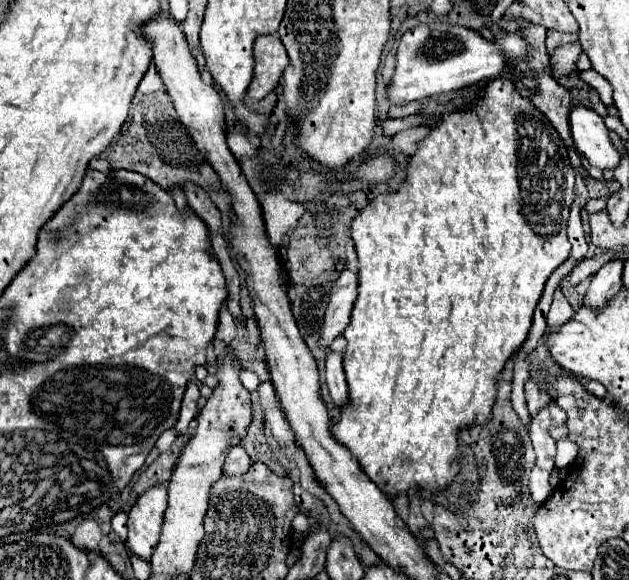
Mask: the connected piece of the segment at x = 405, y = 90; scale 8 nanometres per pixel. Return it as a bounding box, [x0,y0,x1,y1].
[389,21,529,101]

